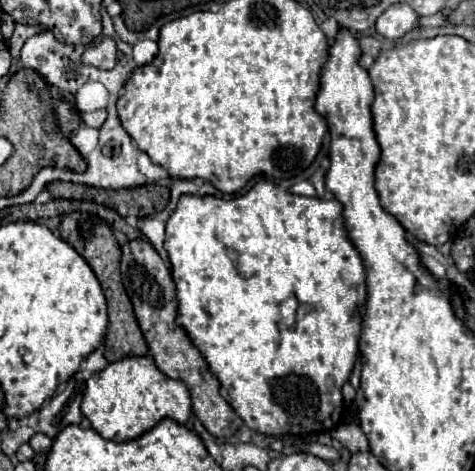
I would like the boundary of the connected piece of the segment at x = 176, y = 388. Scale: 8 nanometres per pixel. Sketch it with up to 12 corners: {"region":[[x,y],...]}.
{"region":[[153,356],[87,380],[81,412],[103,438],[185,424],[191,398]]}

